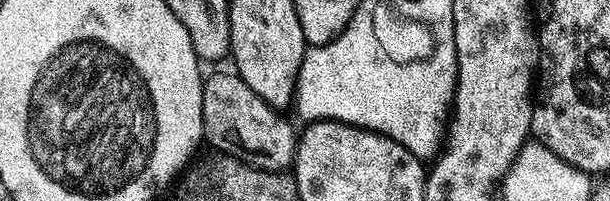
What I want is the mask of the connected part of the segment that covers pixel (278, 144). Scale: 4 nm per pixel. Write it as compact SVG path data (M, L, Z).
M223 71L204 82L203 85L203 139L210 143L214 152L230 155L241 159L250 167L260 171L285 173L294 166L297 157L298 132L284 119L284 114L278 113L268 103L262 101L244 81L240 75Z

